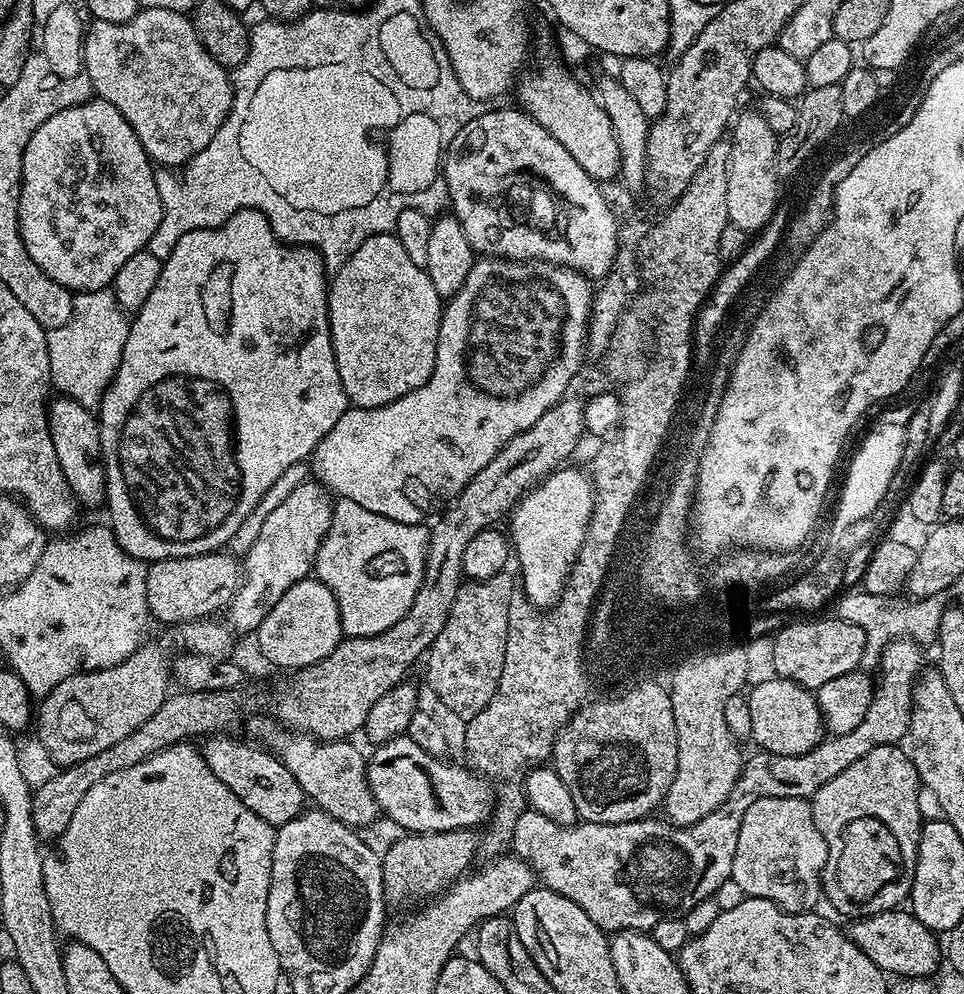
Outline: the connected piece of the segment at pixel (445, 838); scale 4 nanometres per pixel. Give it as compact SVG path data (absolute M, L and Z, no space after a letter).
M455 828L449 832L418 832L401 837L388 849L383 849L380 862L384 898L389 905L416 906L431 901L465 875L473 867L472 859L478 856L478 836L471 828Z

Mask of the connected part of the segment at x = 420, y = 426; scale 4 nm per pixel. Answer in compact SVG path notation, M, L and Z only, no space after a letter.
M490 255L477 259L470 274L466 274L462 290L451 296L443 309L440 318L440 341L430 378L418 390L381 408L348 407L342 418L334 422L334 430L330 430L330 434L326 434L326 438L322 438L322 442L318 442L313 450L310 457L313 472L311 475L339 499L358 502L358 506L366 506L366 510L382 514L394 522L424 524L431 512L439 513L445 506L451 505L460 495L460 491L472 481L474 474L478 474L478 470L482 470L482 466L486 466L486 462L490 462L490 458L494 458L494 454L498 454L498 450L502 450L506 442L510 442L524 430L530 430L530 426L534 426L538 418L542 418L542 414L546 414L557 402L569 395L568 387L584 364L593 295L593 281L583 272L575 272L573 268L566 268L563 264L551 264L545 260L504 260L500 256Z

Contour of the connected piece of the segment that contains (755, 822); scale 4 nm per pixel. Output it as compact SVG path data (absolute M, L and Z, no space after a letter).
M762 798L746 810L738 830L731 879L744 891L745 897L766 898L786 912L811 912L822 900L821 872L827 862L828 847L814 824L812 805L798 798Z

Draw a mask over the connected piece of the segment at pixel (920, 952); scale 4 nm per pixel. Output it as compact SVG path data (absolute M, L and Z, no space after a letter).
M893 910L862 916L851 921L850 935L854 943L860 947L862 954L874 962L884 973L896 978L928 978L932 971L942 964L942 944L936 940L937 933L931 932L918 918L908 910Z

